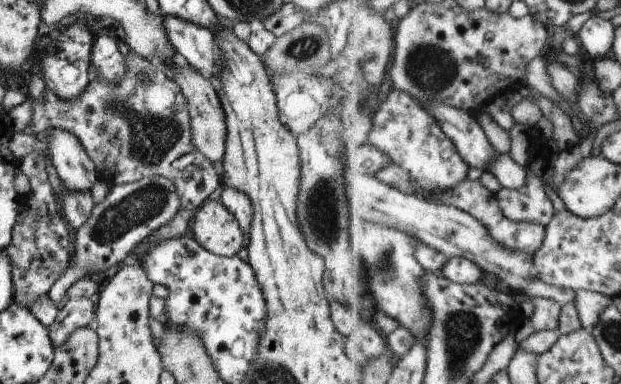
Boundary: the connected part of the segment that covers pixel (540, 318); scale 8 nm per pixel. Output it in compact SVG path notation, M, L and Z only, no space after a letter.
M534 298L535 312L530 319L521 321L522 334L532 336L542 330L558 332L563 306L560 302L548 298Z

